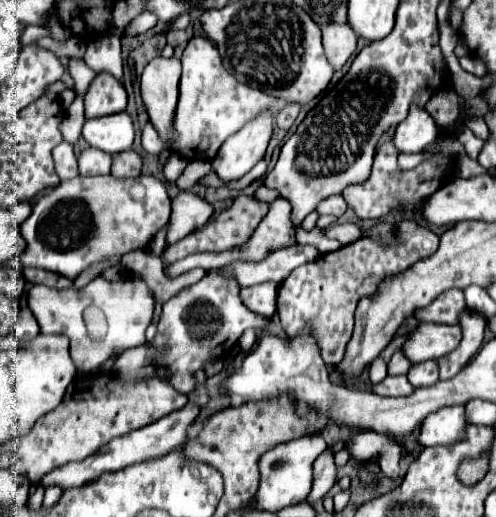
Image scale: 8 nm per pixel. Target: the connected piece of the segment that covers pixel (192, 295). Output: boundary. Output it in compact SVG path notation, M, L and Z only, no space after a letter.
M209 270L197 284L181 290L177 296L163 304L157 336L153 342L119 354L113 370L127 382L157 374L167 378L183 394L189 394L195 388L195 380L191 378L193 370L201 368L207 358L223 358L229 354L247 328L257 330L259 326L267 324L269 320L253 314L241 304L239 286L235 280L219 276L219 270Z

